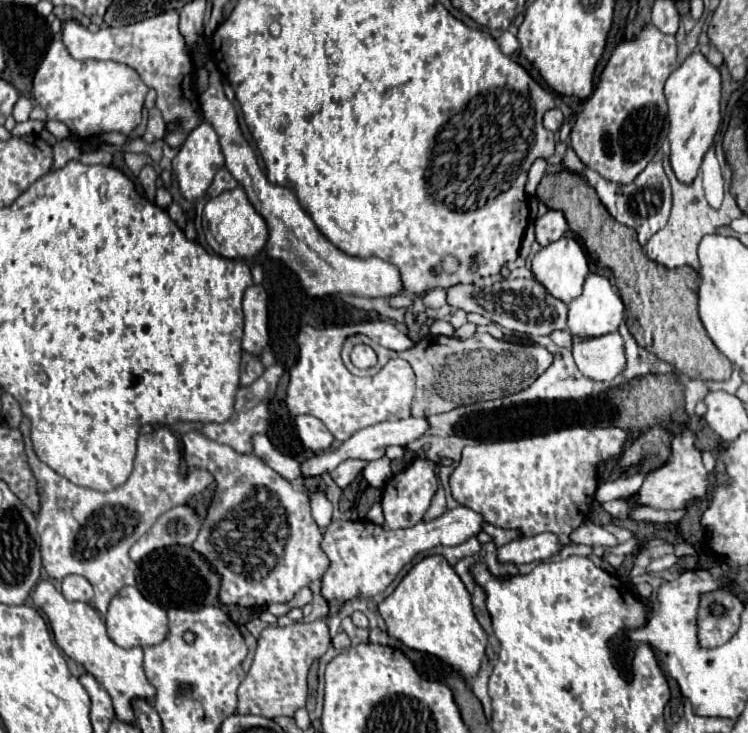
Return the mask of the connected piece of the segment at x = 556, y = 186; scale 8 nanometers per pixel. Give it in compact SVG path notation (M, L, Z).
M566 171L556 173L556 175L546 175L538 185L536 197L548 209L562 211L570 231L582 241L586 251L594 253L598 263L612 271L612 275L616 279L616 289L624 301L626 325L640 347L654 353L658 359L670 363L678 373L682 373L690 379L704 379L704 381L730 379L732 363L728 363L728 359L724 359L724 355L720 355L720 351L716 351L712 339L708 339L704 325L700 323L700 317L698 317L698 273L692 267L678 267L676 271L668 271L666 267L660 267L660 263L650 261L642 253L642 247L638 243L634 243L636 233L632 229L616 223L608 215L608 211L604 211L600 199L596 199L596 191L592 191L592 187L588 187L588 183L580 175L570 175Z

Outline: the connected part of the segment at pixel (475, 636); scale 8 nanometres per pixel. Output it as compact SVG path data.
M432 555L416 563L394 593L378 605L378 609L386 621L390 637L398 639L410 649L442 659L466 681L478 675L488 637L474 617L470 593L442 555Z

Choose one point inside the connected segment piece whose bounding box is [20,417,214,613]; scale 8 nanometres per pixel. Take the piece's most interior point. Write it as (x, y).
(83, 531)

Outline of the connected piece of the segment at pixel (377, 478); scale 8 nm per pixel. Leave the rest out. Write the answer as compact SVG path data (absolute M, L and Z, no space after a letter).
M380 457L372 463L368 463L364 469L364 479L372 487L382 487L390 477L392 477L392 471L390 471L390 459L388 457Z

